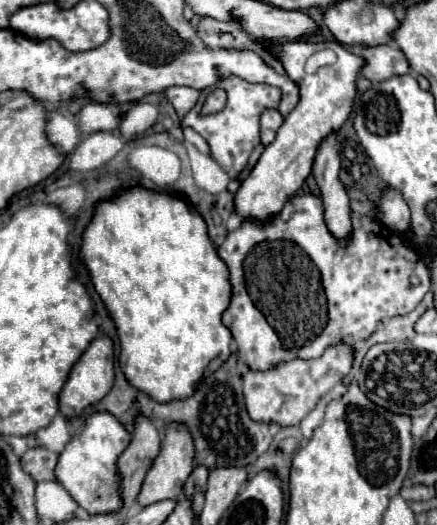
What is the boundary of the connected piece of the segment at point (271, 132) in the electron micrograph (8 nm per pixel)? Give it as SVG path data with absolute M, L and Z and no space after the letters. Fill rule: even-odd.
M268 109L264 111L264 115L260 117L260 135L262 135L262 145L270 145L276 137L278 127L284 123L284 117L280 115L280 111L276 109Z

